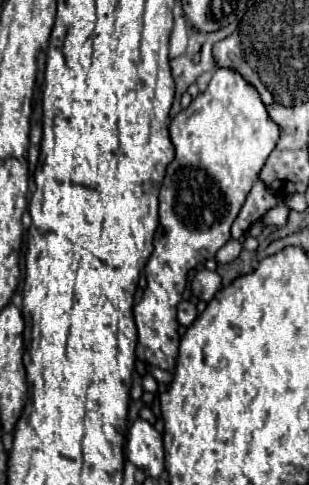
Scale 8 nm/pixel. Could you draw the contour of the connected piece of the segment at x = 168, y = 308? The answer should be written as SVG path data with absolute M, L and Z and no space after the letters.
M217 69L205 93L199 93L191 105L181 111L169 125L171 143L175 147L175 159L167 167L161 193L159 193L159 227L155 233L155 249L145 265L147 289L143 299L133 307L137 325L137 357L159 369L171 371L175 367L179 347L179 323L177 305L185 289L187 271L195 269L205 259L213 259L215 253L229 241L229 229L239 215L247 193L259 179L259 171L277 145L279 127L269 119L265 105L257 99L257 91L237 75L237 71Z

